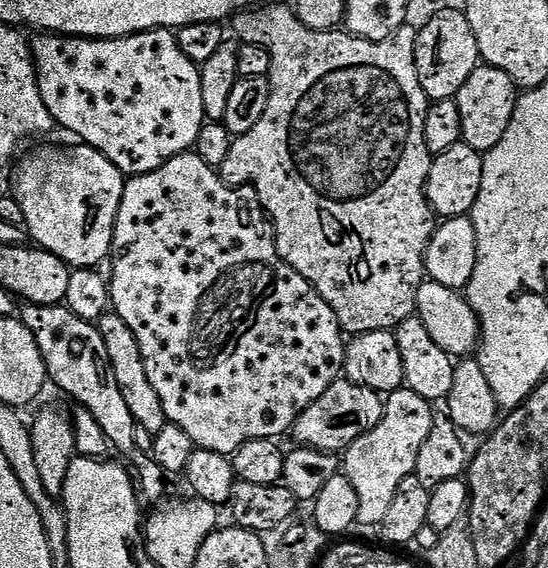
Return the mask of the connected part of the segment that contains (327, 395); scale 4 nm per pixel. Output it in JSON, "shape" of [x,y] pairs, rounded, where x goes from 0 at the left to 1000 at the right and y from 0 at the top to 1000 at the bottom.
{"shape":[[[624,662],[608,671],[604,683],[597,683],[597,690],[589,690],[589,697],[575,704],[575,711],[562,715],[544,732],[531,764],[533,769],[544,771],[540,776],[547,783],[564,785],[569,792],[628,796],[637,790],[641,780],[655,775],[655,768],[677,761],[677,754],[692,746],[701,717],[697,695],[688,688],[662,683]]]}

